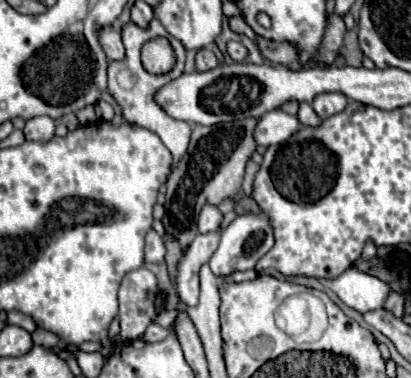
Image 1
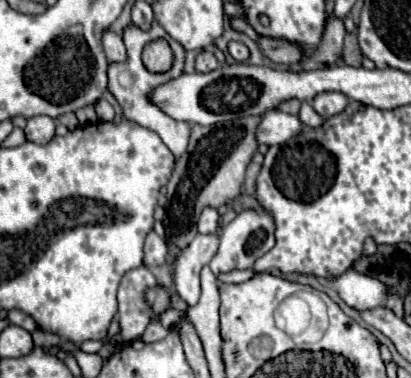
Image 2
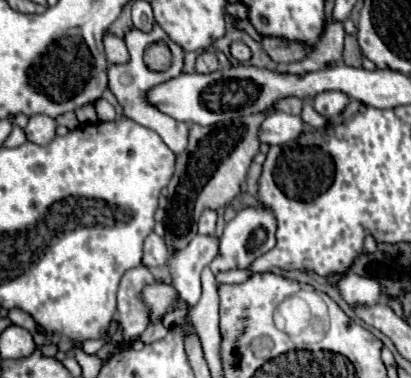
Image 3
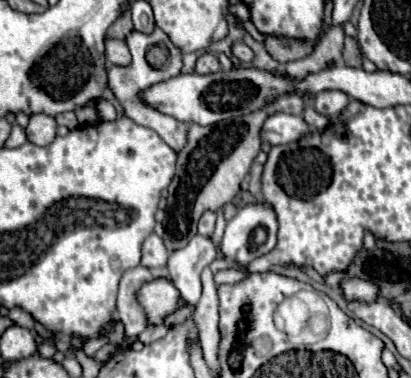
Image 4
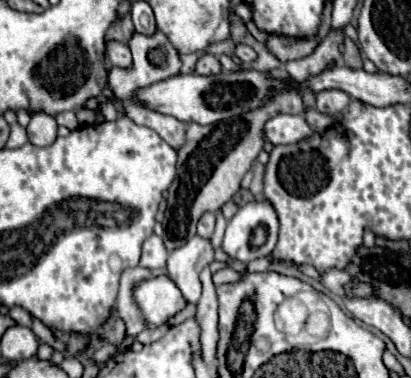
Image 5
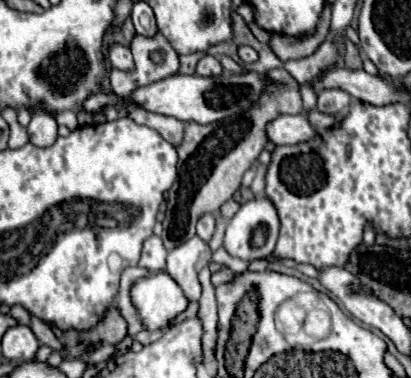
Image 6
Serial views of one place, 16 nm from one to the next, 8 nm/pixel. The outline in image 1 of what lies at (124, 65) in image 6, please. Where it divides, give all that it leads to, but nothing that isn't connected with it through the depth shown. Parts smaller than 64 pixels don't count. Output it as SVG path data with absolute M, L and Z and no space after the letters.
M110 26L104 28L100 32L100 44L106 52L106 58L112 62L112 60L124 60L124 44L122 44L122 38L116 30L112 30Z

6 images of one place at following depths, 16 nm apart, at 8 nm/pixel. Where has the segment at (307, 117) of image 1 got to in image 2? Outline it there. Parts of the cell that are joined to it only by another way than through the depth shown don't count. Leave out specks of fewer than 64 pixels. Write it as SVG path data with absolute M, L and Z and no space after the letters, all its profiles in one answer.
M304 102L302 104L302 110L300 110L300 120L306 124L306 126L310 126L310 128L320 128L322 124L324 124L324 118L308 104L308 102Z

